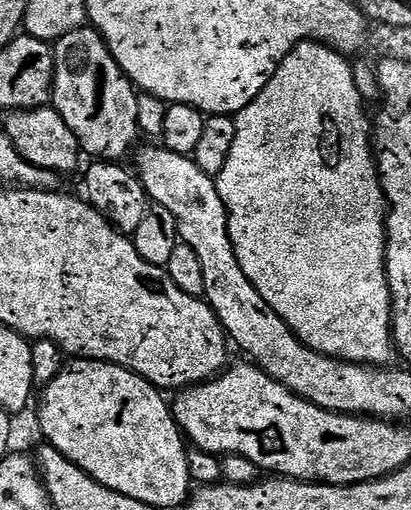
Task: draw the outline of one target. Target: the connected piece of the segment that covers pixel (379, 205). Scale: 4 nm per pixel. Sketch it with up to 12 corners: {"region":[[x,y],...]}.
{"region":[[301,40],[216,177],[311,350],[394,358],[386,203],[352,62]]}

